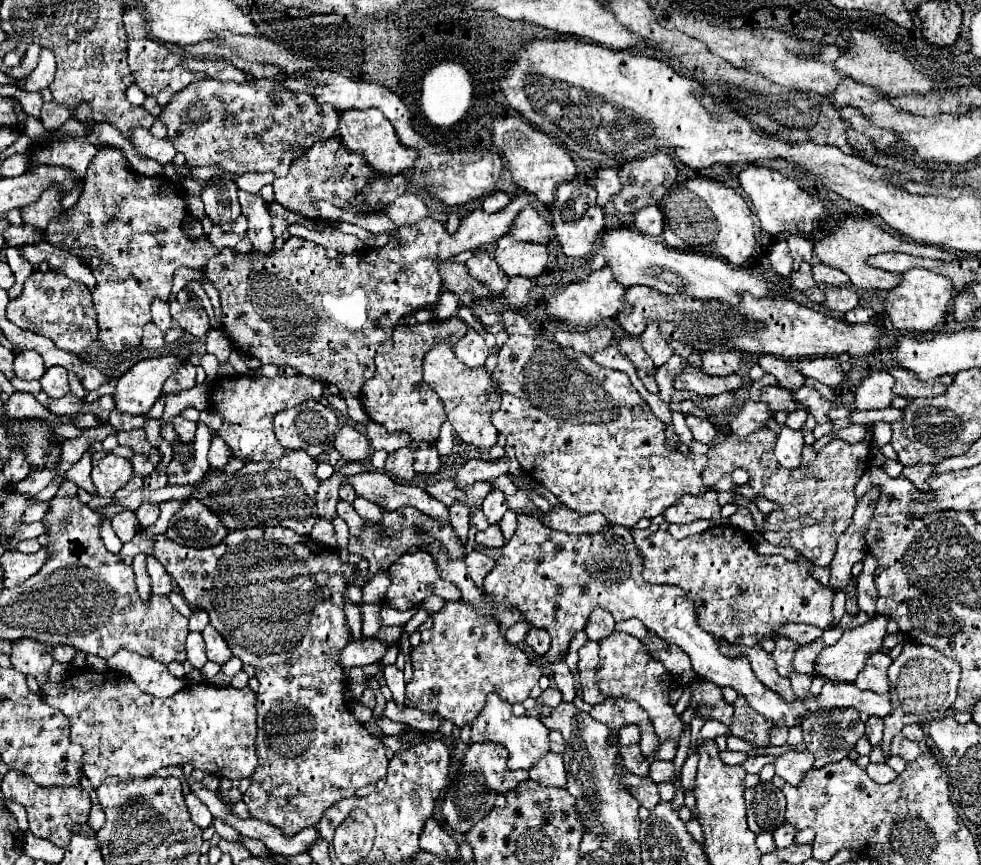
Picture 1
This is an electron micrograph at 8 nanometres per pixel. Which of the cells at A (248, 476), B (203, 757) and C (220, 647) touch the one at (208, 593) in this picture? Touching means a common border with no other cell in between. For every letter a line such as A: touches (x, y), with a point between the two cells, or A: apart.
A: touches (271, 526)
B: touches (256, 735)
C: touches (222, 638)

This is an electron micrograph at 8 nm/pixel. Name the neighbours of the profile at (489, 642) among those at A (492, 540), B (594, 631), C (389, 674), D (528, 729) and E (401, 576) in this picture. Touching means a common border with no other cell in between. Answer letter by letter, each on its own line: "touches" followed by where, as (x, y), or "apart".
A: apart
B: apart
C: touches (405, 695)
D: touches (485, 700)
E: touches (453, 600)

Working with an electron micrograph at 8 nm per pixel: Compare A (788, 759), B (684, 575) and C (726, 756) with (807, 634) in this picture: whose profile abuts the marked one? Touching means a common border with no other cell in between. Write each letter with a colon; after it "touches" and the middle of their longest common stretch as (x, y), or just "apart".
A: apart
B: touches (797, 622)
C: apart

